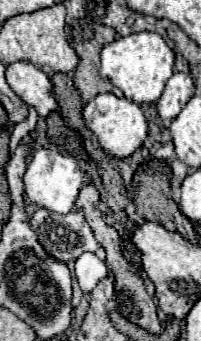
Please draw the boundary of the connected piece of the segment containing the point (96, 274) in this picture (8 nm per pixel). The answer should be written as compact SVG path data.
M88 252L76 260L76 280L84 294L90 294L96 288L96 284L106 276L108 268L96 254Z

